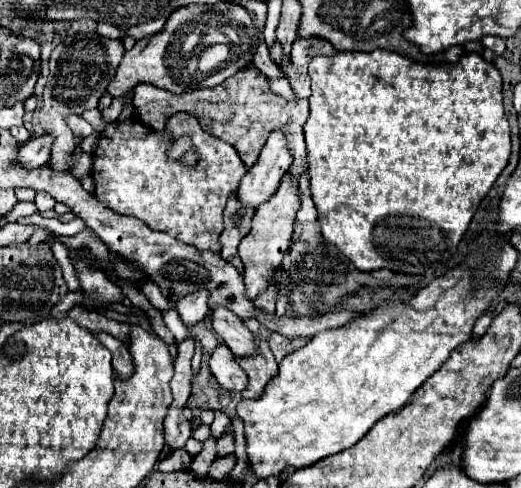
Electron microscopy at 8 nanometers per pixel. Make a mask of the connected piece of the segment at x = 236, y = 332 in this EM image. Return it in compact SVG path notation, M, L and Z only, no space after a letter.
M217 307L209 313L215 333L223 339L223 343L233 351L233 355L253 355L255 353L255 335L237 319L229 309Z

